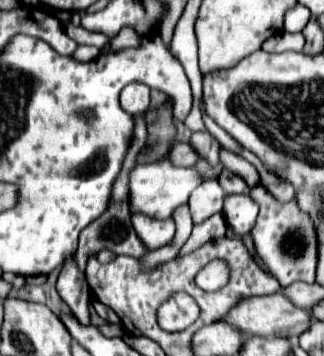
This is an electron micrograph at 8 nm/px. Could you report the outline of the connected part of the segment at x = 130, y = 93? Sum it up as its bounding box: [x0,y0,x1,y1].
[120,84,150,116]

